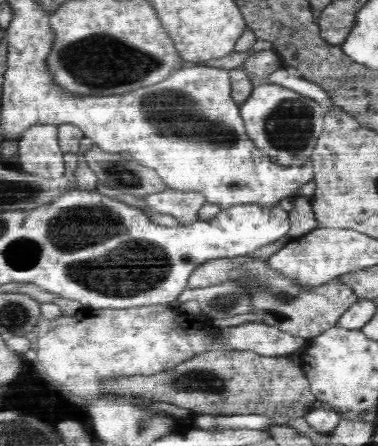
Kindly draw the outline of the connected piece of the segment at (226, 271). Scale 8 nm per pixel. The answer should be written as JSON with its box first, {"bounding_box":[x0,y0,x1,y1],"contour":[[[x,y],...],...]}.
{"bounding_box":[187,255,360,341],"contour":[[[248,255],[220,257],[198,265],[198,269],[190,273],[187,287],[198,289],[227,281],[246,288],[247,295],[251,297],[250,313],[256,313],[259,321],[290,335],[303,337],[306,341],[336,326],[336,321],[360,299],[353,292],[353,288],[341,281],[340,277],[324,285],[305,289],[304,286],[286,277],[284,273],[277,273],[277,270],[273,269],[267,260],[252,258]]]}

